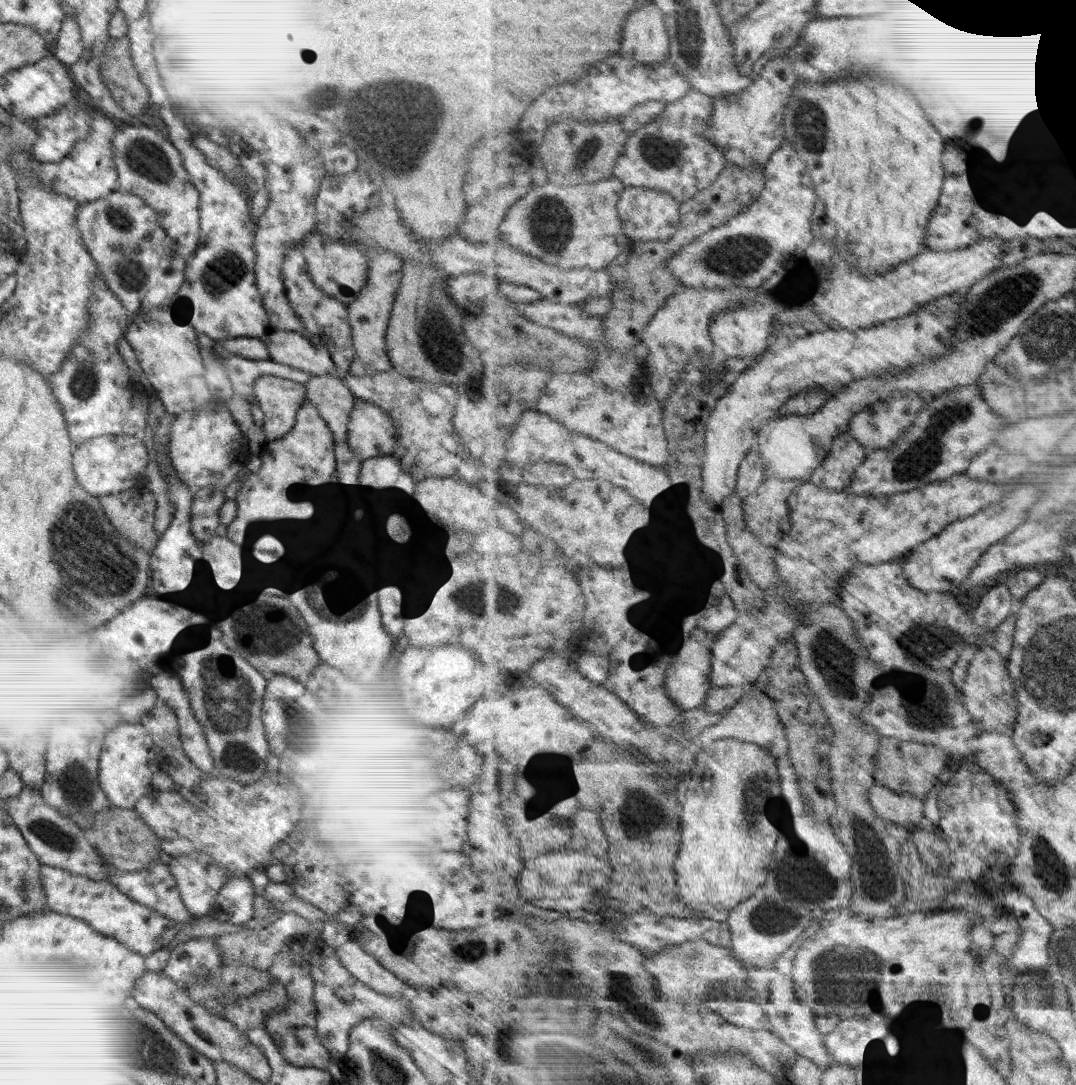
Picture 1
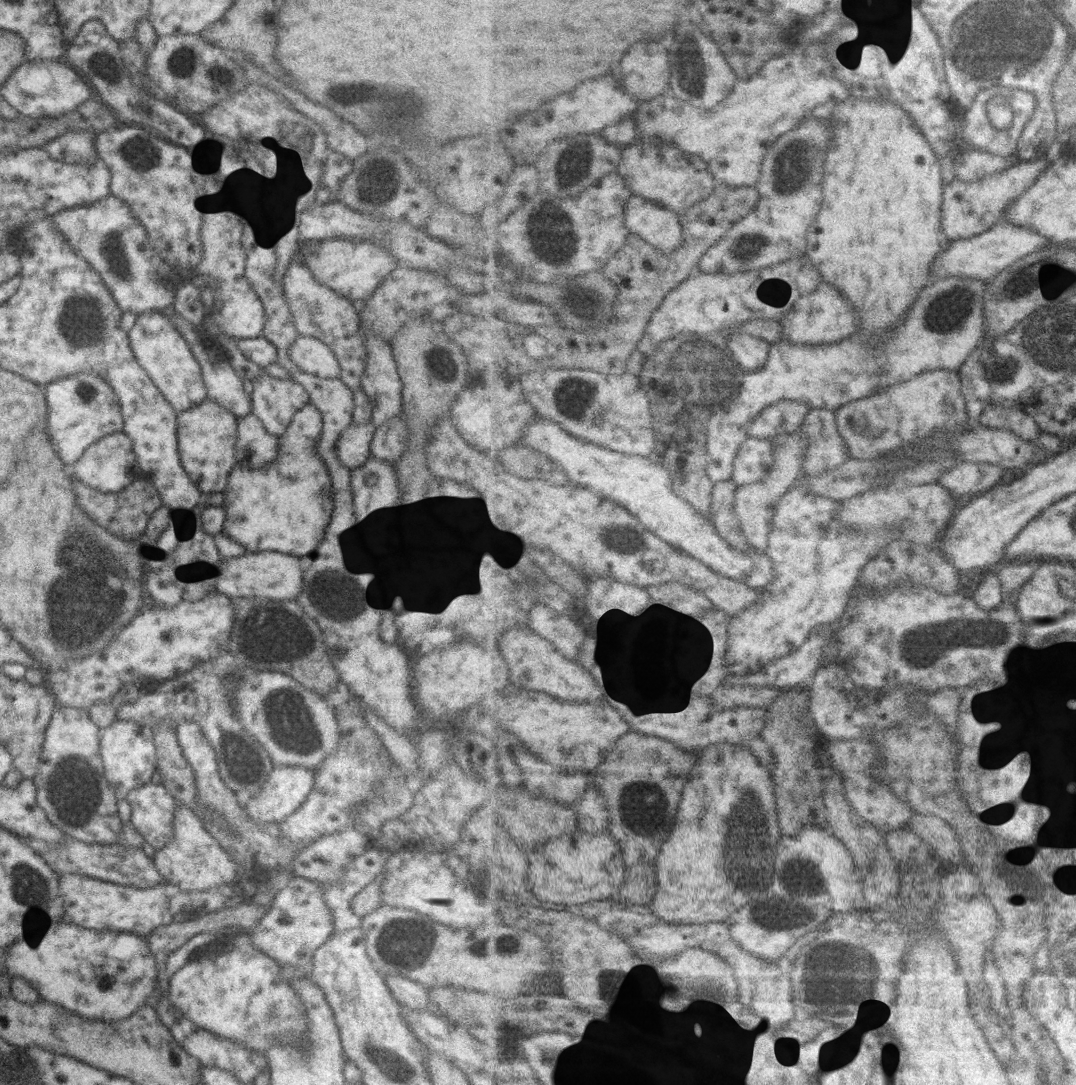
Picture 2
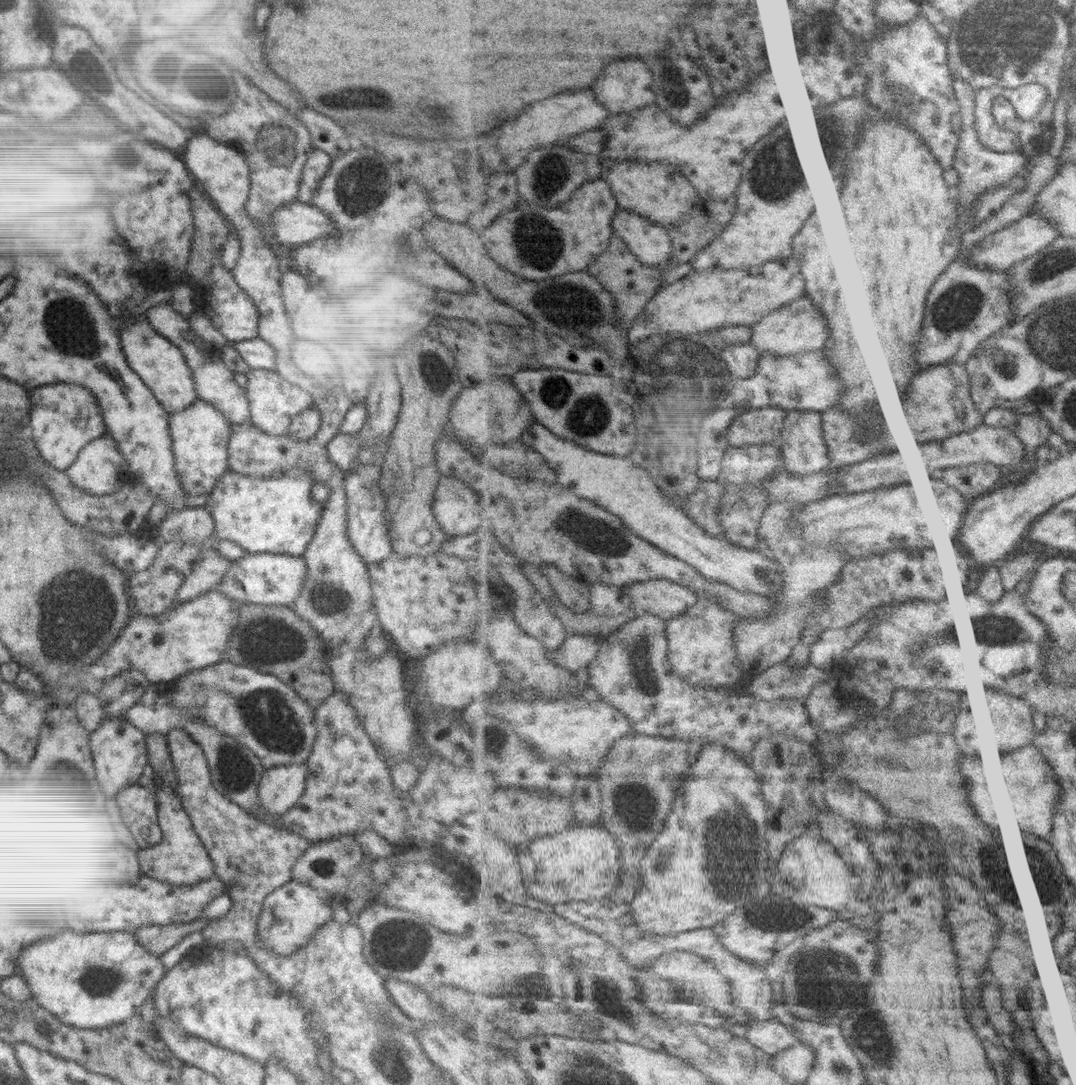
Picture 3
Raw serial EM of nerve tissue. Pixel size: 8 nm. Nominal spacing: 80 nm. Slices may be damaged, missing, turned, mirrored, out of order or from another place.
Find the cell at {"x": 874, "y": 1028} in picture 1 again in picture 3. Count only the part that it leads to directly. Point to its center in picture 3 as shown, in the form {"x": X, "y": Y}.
{"x": 796, "y": 1063}

